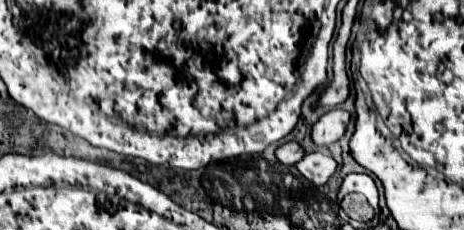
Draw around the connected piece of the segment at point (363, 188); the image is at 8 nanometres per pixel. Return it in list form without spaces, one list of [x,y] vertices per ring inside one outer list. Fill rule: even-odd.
[[[362,172],[362,174],[348,174],[348,176],[344,178],[340,190],[338,190],[338,198],[344,198],[344,196],[350,194],[350,192],[364,194],[364,196],[368,198],[370,206],[372,206],[376,212],[380,212],[380,208],[378,208],[378,188],[376,188],[374,178],[372,178],[370,174],[366,174],[366,172]]]

